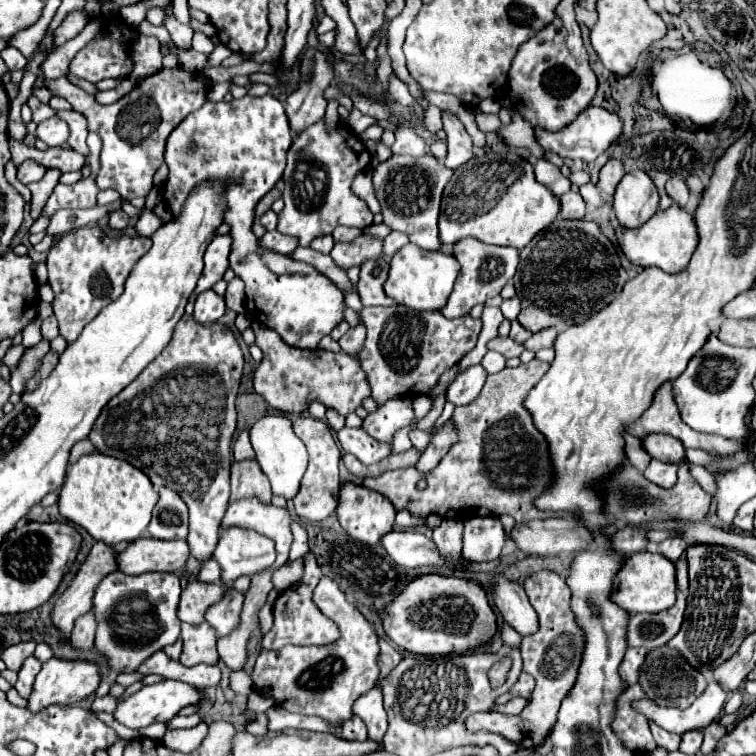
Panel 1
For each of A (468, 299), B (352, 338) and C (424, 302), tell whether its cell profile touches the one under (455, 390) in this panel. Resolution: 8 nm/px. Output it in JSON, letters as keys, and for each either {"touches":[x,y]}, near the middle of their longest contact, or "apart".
{"A":"apart","B":"apart","C":"apart"}

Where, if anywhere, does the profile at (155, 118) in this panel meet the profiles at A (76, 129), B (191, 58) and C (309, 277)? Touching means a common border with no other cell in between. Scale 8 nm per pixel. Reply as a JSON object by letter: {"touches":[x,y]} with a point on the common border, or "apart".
{"A":{"touches":[84,115]},"B":{"touches":[189,70]},"C":{"touches":[176,126]}}

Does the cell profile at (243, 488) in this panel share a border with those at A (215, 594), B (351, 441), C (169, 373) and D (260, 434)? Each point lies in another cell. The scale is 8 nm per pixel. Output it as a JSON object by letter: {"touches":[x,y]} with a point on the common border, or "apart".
{"A":"apart","B":"apart","C":{"touches":[230,480]},"D":{"touches":[265,474]}}

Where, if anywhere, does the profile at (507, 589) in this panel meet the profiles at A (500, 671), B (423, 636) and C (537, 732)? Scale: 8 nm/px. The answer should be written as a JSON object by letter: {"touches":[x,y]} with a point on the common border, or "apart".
{"A":"apart","B":{"touches":[490,600]},"C":{"touches":[535,612]}}

